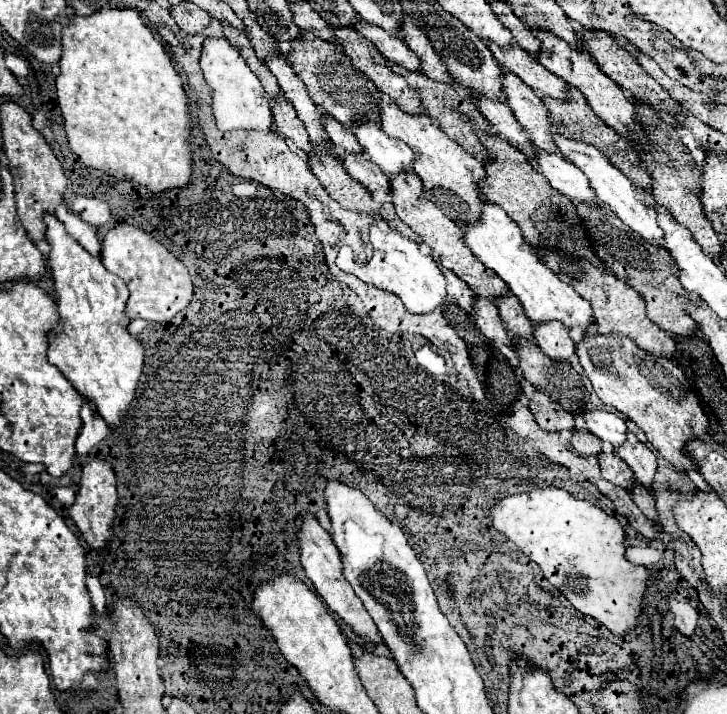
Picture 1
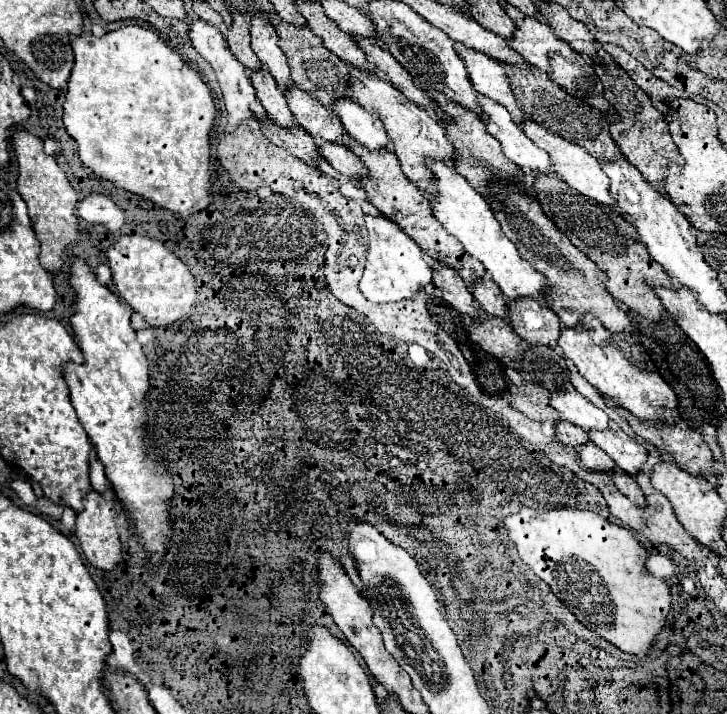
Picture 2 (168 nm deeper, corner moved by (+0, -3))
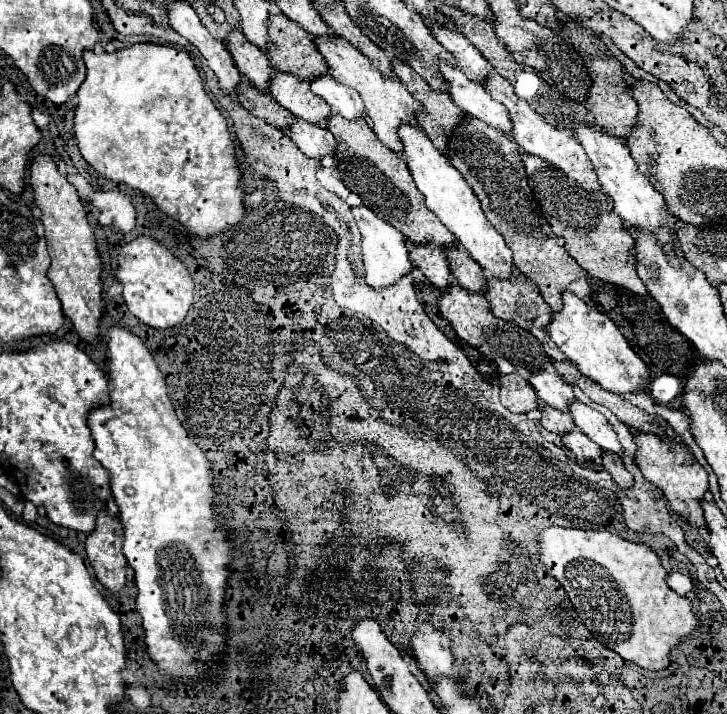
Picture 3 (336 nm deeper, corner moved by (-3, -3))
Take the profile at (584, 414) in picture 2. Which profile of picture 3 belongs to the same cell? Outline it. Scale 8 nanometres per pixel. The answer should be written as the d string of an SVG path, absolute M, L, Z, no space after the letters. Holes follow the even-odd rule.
M549 370L531 372L529 382L543 402L547 402L553 408L559 408L561 412L569 412L569 404L577 400L573 386L555 372Z

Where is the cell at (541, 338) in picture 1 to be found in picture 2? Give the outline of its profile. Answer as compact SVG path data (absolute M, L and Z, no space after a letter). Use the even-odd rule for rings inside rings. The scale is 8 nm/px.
M522 298L508 302L508 324L520 338L548 346L556 342L562 330L558 316L534 298Z

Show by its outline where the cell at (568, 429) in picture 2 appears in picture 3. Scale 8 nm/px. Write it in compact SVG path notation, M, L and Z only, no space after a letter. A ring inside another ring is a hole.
M539 402L539 410L541 410L541 414L543 414L543 416L541 416L541 424L543 424L543 428L547 428L549 432L555 432L555 434L559 434L559 436L565 436L565 434L577 430L577 426L575 426L575 422L573 422L573 418L571 418L569 412L561 412L561 410L557 410L557 408L551 408L551 406L545 404L545 402Z

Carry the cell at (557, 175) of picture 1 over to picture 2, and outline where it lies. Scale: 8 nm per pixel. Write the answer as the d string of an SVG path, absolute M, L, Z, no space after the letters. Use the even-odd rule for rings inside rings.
M478 94L478 106L482 110L482 120L486 122L486 130L498 138L498 142L504 148L504 154L520 166L524 172L540 170L540 172L552 172L552 164L540 148L536 148L534 142L522 132L522 128L512 120L510 112L496 104L494 100Z

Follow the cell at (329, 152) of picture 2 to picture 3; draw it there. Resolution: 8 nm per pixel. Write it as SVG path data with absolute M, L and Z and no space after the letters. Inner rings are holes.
M297 120L291 124L291 140L299 146L299 150L309 158L325 158L337 154L335 136L317 124L305 124L305 120Z

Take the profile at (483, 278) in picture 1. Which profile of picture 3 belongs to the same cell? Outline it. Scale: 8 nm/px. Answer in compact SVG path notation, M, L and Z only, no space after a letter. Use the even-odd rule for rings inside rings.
M333 116L333 136L339 142L335 164L343 174L347 188L359 194L367 208L371 208L379 218L403 230L413 244L431 244L447 250L457 244L455 236L425 206L425 198L417 190L407 164L393 150L381 144L365 120L351 122L341 116Z

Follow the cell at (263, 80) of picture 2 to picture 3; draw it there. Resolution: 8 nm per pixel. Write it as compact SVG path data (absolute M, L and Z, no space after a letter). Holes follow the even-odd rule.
M233 30L233 36L229 36L229 42L225 44L227 50L231 52L235 66L239 72L263 94L269 94L269 82L271 82L271 62L265 56L263 50L253 46L241 30Z

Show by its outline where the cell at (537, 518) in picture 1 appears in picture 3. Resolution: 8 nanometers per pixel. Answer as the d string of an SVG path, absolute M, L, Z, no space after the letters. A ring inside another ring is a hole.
M559 526L537 530L537 544L543 568L563 584L565 592L569 590L567 596L581 622L601 644L617 652L623 660L635 662L647 670L667 668L669 650L695 630L697 618L691 600L685 596L679 596L677 600L673 590L665 584L667 570L647 544L629 542L607 530ZM561 564L573 568L559 570L557 566Z

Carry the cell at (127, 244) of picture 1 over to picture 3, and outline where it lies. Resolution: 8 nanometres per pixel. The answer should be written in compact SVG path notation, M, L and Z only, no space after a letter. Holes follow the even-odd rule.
M139 236L121 248L117 262L115 278L123 284L123 298L131 314L157 330L173 328L183 322L193 304L195 284L189 270L171 254L169 248L153 238Z

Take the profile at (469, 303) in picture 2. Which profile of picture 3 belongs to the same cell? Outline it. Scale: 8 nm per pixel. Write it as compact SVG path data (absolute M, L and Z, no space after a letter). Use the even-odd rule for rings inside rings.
M411 246L413 264L427 276L427 280L439 290L447 290L451 286L453 274L449 268L449 260L443 256L437 246Z

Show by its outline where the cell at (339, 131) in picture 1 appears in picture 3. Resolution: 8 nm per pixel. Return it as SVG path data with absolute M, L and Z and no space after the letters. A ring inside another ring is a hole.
M273 72L269 94L275 102L309 124L327 126L329 118L333 116L329 104L311 92L311 84L301 82L293 74Z

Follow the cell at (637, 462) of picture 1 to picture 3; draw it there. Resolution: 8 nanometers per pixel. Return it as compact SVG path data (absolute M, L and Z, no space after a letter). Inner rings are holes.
M573 402L569 406L569 412L571 412L575 424L581 428L583 434L587 434L603 450L623 456L623 446L617 438L617 432L613 432L613 428L609 426L607 418L601 412L585 406L583 402Z

